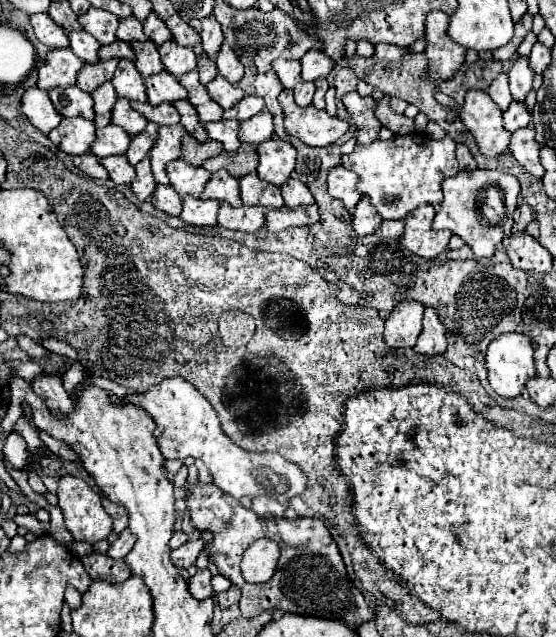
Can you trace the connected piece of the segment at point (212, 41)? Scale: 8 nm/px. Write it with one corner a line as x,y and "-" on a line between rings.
208,16
208,18
202,18
202,20
192,20
188,22
194,30
198,30
200,38
202,38
202,46
204,46
204,52
208,54
210,60
216,58
222,42
224,42
224,34
222,34
222,28
218,24
218,20
214,16

